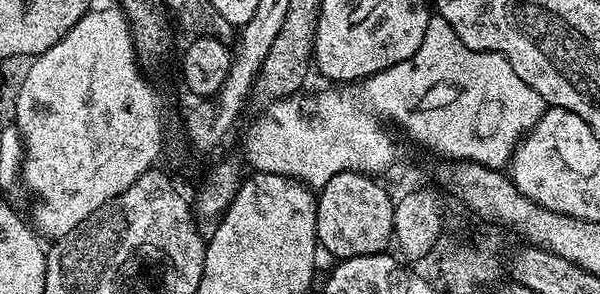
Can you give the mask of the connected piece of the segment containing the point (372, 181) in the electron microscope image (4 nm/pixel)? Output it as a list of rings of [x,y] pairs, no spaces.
[[[344,170],[331,180],[316,195],[317,241],[320,249],[334,254],[334,259],[354,258],[379,254],[390,249],[393,242],[394,199],[380,186],[376,177]]]

